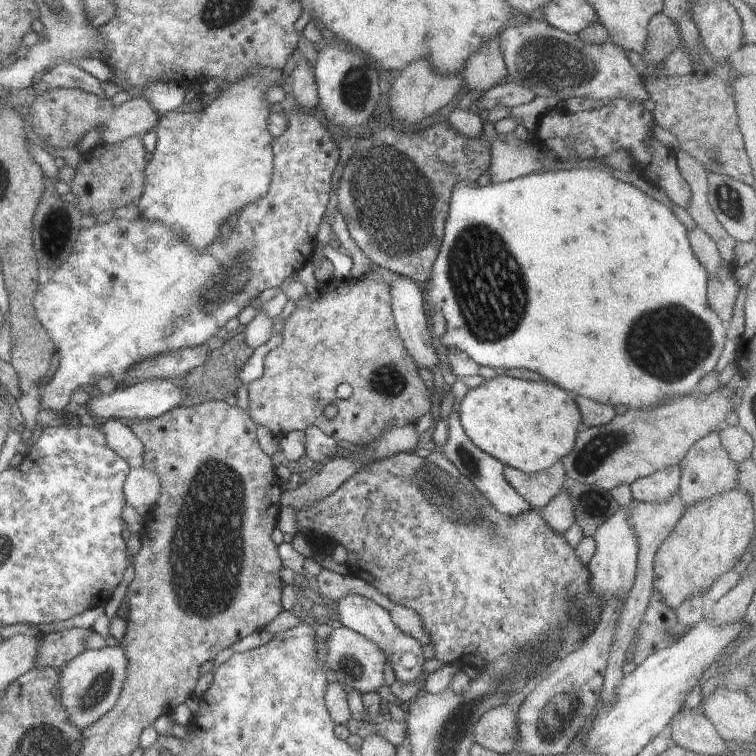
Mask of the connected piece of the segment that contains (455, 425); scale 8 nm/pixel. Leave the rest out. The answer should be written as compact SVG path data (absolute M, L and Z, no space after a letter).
M450 412L448 418L449 432L446 443L440 448L446 455L446 458L454 464L455 468L459 470L476 488L480 491L482 496L488 499L488 502L502 514L519 517L521 514L527 513L531 510L531 504L518 491L506 482L503 475L503 464L497 458L485 453L481 448L478 448L466 436L462 428L459 416L456 413Z

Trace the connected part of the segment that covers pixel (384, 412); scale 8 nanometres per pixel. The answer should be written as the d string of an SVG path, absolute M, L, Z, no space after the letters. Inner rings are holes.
M372 271L359 278L342 281L334 278L319 286L318 290L316 300L306 294L295 302L296 310L284 322L282 342L266 353L262 377L247 386L247 411L256 426L266 426L276 437L316 427L335 441L363 446L375 441L384 429L413 424L429 412L431 392L398 334L389 301L389 288L384 279ZM339 384L352 387L352 395L347 400L336 396ZM330 404L338 408L338 413L327 419L323 408Z

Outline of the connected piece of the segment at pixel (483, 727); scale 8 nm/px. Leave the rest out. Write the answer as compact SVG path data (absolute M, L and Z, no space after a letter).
M510 706L491 708L474 725L474 742L503 755L512 752L517 745L516 715Z

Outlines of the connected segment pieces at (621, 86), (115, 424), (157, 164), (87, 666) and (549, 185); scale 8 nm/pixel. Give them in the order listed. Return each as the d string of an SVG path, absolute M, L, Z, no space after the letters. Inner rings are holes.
M533 16L526 23L504 28L497 36L505 62L508 80L530 88L536 96L568 98L596 98L614 101L615 98L644 101L650 98L641 69L633 66L625 50L612 41L588 44L577 34L553 27L541 17Z
M116 419L106 420L101 425L107 445L132 467L143 466L144 445L134 434L129 423Z
M256 65L249 73L240 77L239 81L230 83L230 86L227 86L226 90L221 92L221 96L218 99L213 100L211 104L204 108L202 107L200 110L193 112L170 111L160 116L154 128L154 132L157 134L157 143L152 152L152 159L147 162L144 171L143 193L137 204L139 217L145 221L159 222L165 227L170 227L178 237L181 237L184 241L189 241L191 246L195 247L196 251L205 251L220 236L220 226L224 224L224 220L227 220L228 216L238 214L245 206L263 199L271 183L274 156L271 147L273 136L267 127L268 117L272 114L270 112L271 104L266 99L266 92L272 86L276 85L287 87L287 82L287 76L283 73L283 69L273 69L272 67Z
M119 645L107 646L102 650L86 649L59 670L55 699L79 731L100 720L118 700L126 678L125 656L123 648Z
M578 168L530 173L505 183L494 184L484 180L473 187L467 183L458 183L451 192L445 224L444 240L431 268L428 323L432 335L437 335L446 348L461 350L476 364L496 370L500 368L502 371L510 368L534 370L568 393L582 395L613 407L622 404L628 409L651 409L662 405L667 399L692 395L700 379L716 368L726 340L726 325L708 304L709 276L692 252L686 227L678 221L668 205L660 203L630 183L616 180L612 172Z

